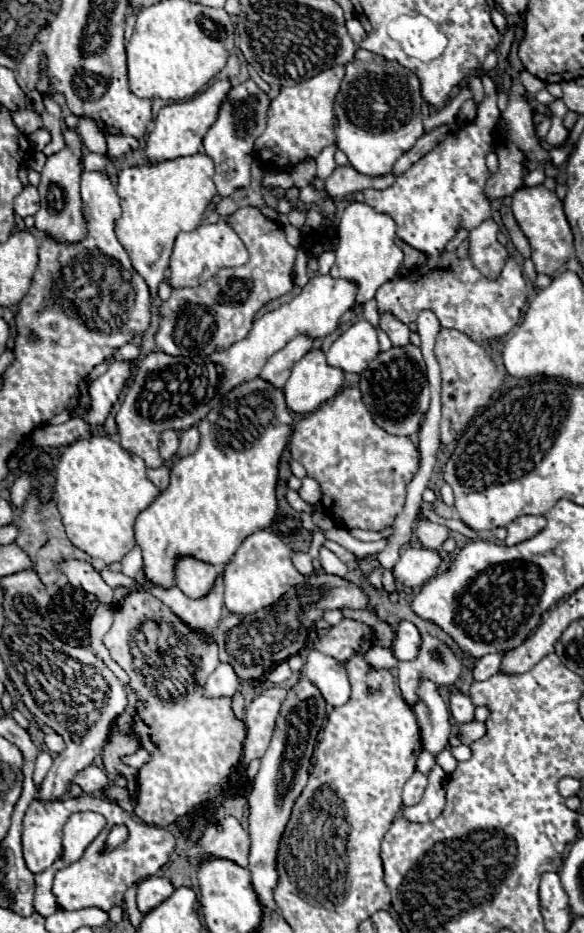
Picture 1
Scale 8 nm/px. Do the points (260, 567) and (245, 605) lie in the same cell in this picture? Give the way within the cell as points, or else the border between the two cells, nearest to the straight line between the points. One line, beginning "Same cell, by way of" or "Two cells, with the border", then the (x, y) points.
Same cell, by way of (245, 598)

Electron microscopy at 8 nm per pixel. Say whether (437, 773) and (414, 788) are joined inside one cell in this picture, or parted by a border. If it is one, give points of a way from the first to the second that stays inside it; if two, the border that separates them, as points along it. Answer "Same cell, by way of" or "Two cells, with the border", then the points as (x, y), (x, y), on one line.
Two cells, with the border (403, 806), (411, 807), (412, 805), (418, 805), (418, 803), (422, 800), (426, 787), (428, 786), (427, 776)

